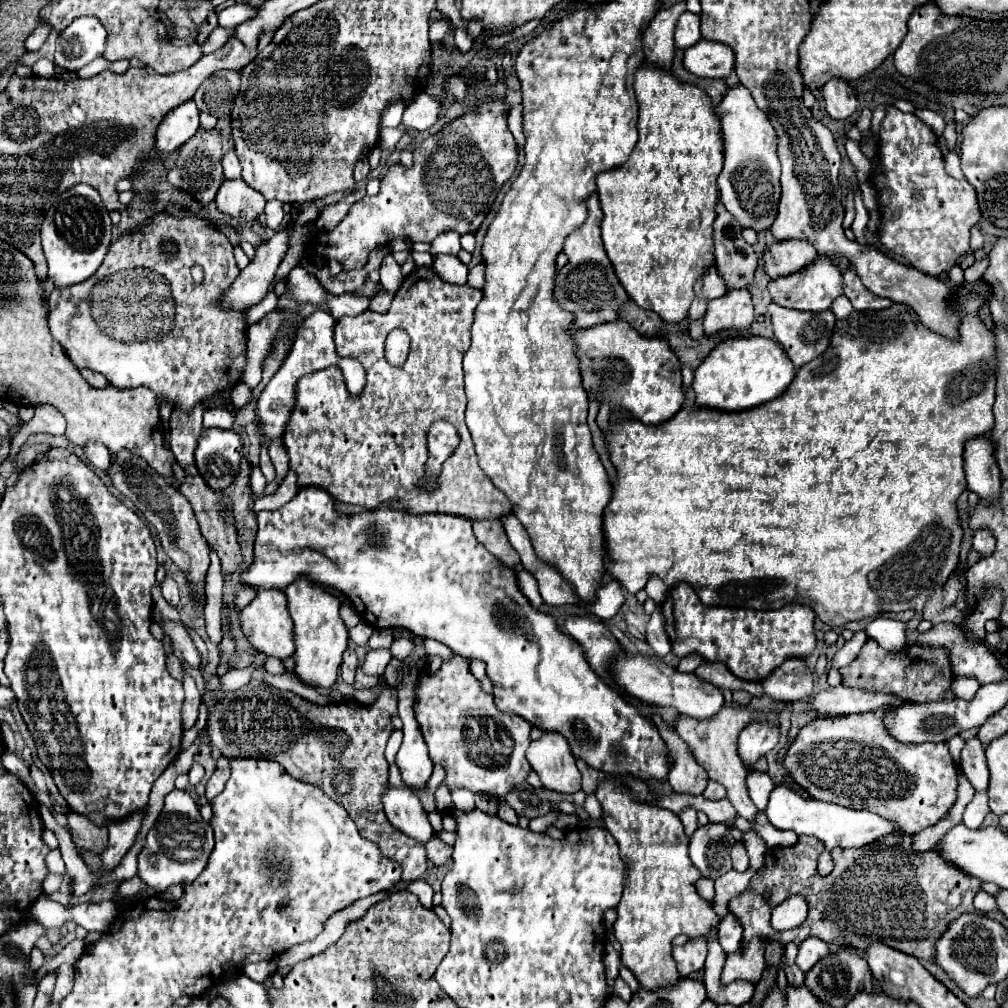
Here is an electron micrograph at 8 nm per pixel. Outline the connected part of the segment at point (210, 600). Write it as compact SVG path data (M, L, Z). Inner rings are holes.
M210 547L210 566L206 577L207 603L204 609L206 632L210 640L218 645L222 638L221 608L223 605L222 588L224 585L221 573L220 560L215 551Z

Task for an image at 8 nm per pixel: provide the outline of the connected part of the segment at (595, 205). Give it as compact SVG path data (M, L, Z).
M592 194L588 200L588 218L586 222L566 238L564 254L568 256L568 264L556 272L554 300L562 310L568 310L574 316L576 328L590 328L604 322L618 320L618 310L630 302L630 296L622 288L612 262L606 256L602 238L600 238L600 222L602 210L598 202L598 194Z

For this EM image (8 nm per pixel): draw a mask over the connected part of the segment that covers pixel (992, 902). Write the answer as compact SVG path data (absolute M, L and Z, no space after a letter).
M981 890L976 894L973 905L976 910L983 911L985 913L998 911L995 898L984 890Z

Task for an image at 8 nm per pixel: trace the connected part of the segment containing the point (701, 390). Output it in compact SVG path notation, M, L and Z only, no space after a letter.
M760 336L730 338L726 342L720 342L696 368L692 390L696 396L696 406L700 408L714 408L724 412L748 410L786 392L794 376L794 364L788 360L784 348L774 340Z

